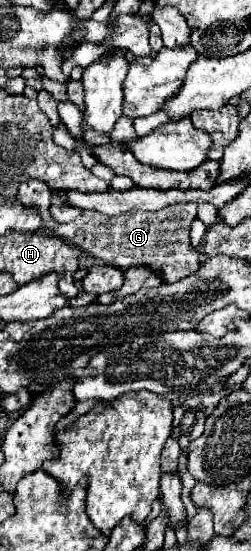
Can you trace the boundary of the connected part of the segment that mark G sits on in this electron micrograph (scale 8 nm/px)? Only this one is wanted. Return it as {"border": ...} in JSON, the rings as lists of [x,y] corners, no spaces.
{"border":[[[29,179],[27,183],[21,183],[17,191],[17,199],[25,205],[39,207],[39,213],[45,221],[45,231],[63,237],[67,243],[73,243],[93,253],[97,259],[117,265],[123,271],[135,265],[149,265],[151,269],[155,269],[155,273],[161,273],[164,284],[171,284],[197,271],[201,265],[199,249],[189,247],[191,221],[197,219],[195,203],[171,205],[155,213],[153,211],[127,211],[115,217],[107,217],[99,211],[83,211],[75,221],[67,225],[57,225],[47,209],[47,203],[49,203],[47,183],[39,179]]]}

